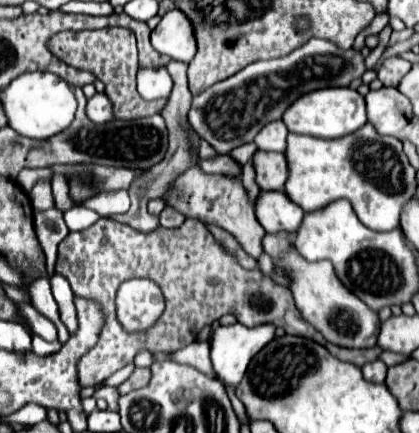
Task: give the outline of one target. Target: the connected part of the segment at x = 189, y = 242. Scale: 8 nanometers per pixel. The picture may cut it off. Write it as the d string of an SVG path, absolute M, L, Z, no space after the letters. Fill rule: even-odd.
M100 218L88 230L70 232L60 242L54 272L70 282L74 296L94 300L104 310L104 326L98 334L98 342L78 364L82 386L96 386L104 382L116 370L132 364L140 350L174 352L188 346L204 326L214 324L224 314L234 314L244 326L258 326L266 322L276 324L284 328L286 334L310 338L326 346L338 360L356 366L374 362L384 352L380 346L368 350L348 350L326 342L320 332L306 324L306 320L300 320L300 312L294 308L294 300L286 286L276 284L262 272L244 270L236 264L234 256L226 254L224 248L208 234L206 226L192 218L186 218L180 228L168 230L158 226L148 234L138 232L128 224ZM132 278L148 278L156 282L166 298L166 310L158 324L140 334L122 332L122 326L114 316L116 290L122 282Z

